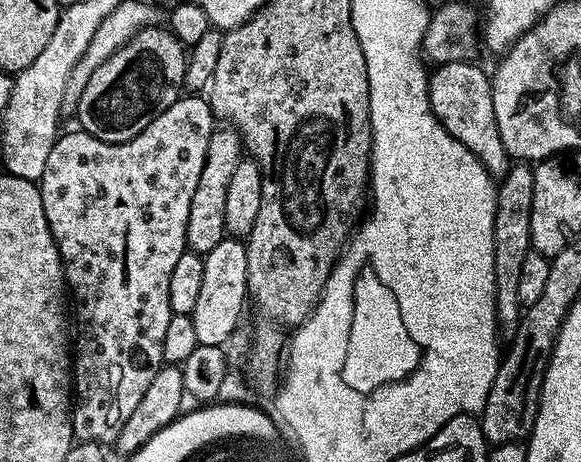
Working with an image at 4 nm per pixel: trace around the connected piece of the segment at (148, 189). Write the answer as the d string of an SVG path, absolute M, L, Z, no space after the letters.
M183 94L169 106L137 138L120 144L101 142L88 132L74 130L67 132L58 141L52 143L49 158L45 162L43 177L37 182L41 202L45 210L45 218L49 222L49 230L55 239L59 257L63 263L63 277L67 279L70 295L73 297L73 320L79 323L79 337L73 340L73 407L71 410L71 430L74 439L79 442L94 442L104 446L114 445L121 434L121 426L129 422L129 414L137 410L141 402L141 394L149 390L153 378L164 367L163 347L165 346L165 329L169 327L169 318L173 315L169 306L169 278L173 275L177 258L188 251L187 223L189 222L189 204L193 202L193 190L197 190L197 182L201 179L201 170L205 166L205 154L209 146L211 133L217 127L217 117L211 110L210 103L199 94Z

